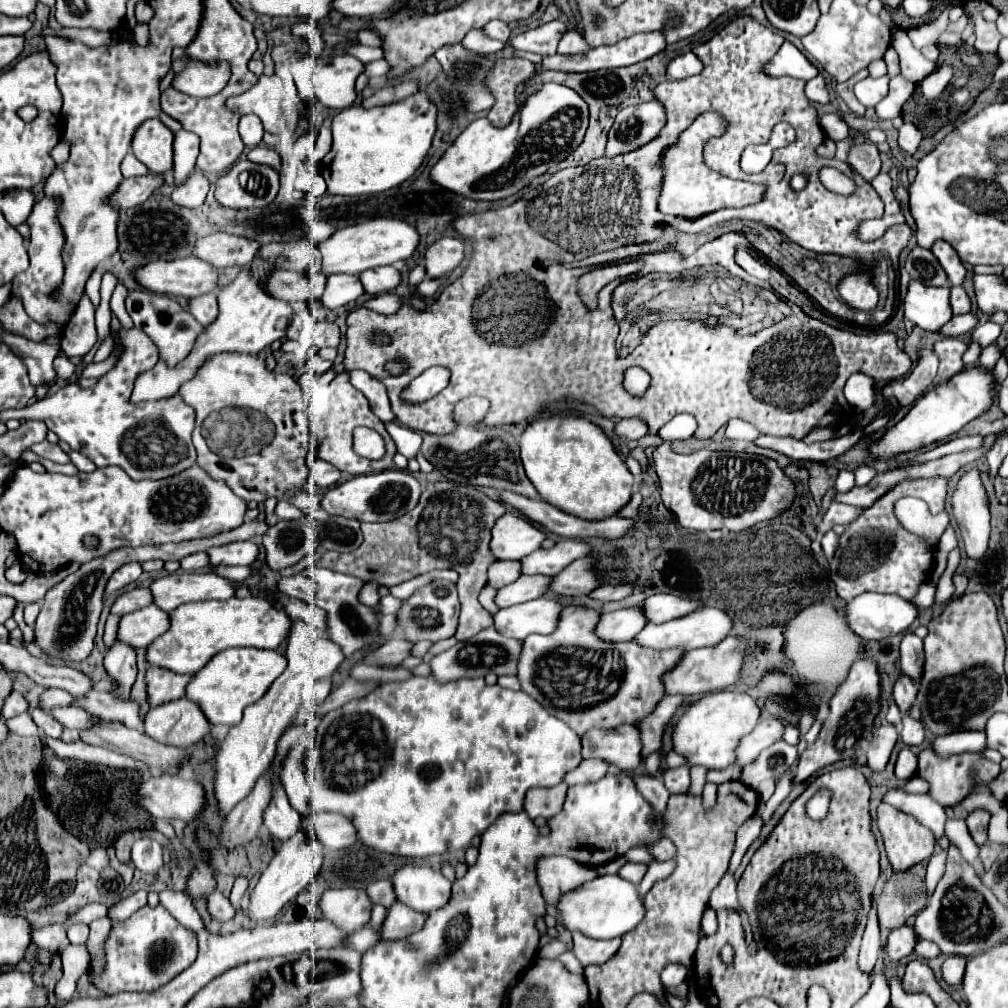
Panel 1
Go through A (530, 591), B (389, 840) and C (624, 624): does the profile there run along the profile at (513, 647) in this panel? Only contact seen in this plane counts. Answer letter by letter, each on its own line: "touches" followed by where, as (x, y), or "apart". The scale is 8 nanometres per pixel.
A: apart
B: touches (455, 679)
C: apart

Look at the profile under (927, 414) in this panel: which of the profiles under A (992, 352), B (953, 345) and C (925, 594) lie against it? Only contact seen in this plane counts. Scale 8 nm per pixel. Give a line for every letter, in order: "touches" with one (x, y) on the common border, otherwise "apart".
A: touches (985, 367)
B: touches (952, 376)
C: apart

